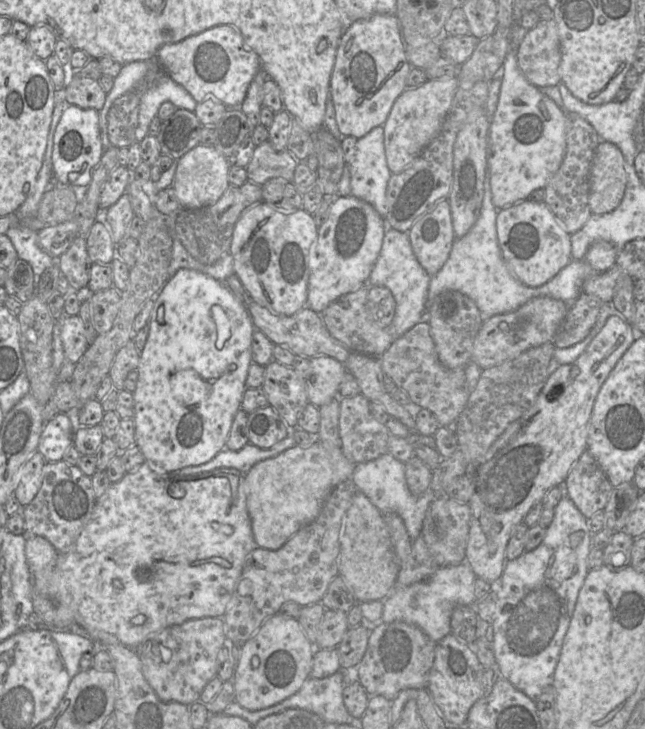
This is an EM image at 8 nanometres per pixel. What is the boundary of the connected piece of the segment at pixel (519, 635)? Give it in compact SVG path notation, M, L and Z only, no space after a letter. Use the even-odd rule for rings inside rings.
M566 495L559 501L559 503L554 508L554 518L546 528L545 536L541 543L531 551L525 551L521 556L513 559L506 560L503 573L497 583L496 589L497 592L497 603L495 612L493 614L492 627L494 630L494 640L492 643L492 651L494 653L497 665L498 665L498 676L509 681L514 687L518 690L522 691L529 698L536 701L536 699L540 696L543 690L552 685L552 680L554 676L554 672L559 661L564 637L567 633L567 630L570 625L571 618L574 613L574 609L576 606L576 602L578 599L579 591L584 584L586 576L590 570L588 566L588 555L591 550L591 539L592 532L588 528L588 521L583 516L583 514L579 511L579 509L575 506L570 498Z

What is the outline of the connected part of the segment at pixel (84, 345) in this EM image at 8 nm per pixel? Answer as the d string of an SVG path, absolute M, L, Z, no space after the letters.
M75 315L63 316L57 322L60 323L65 359L77 363L89 347L82 320L78 315Z

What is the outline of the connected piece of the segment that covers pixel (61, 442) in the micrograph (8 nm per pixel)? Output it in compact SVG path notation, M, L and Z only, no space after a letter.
M59 413L44 425L38 451L46 462L62 461L67 450L74 446L77 424L72 415Z

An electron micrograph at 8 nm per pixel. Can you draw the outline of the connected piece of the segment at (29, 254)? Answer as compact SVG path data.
M11 227L6 232L15 247L18 258L28 262L33 269L35 294L42 273L58 259L52 258L40 248L38 232L27 227Z

